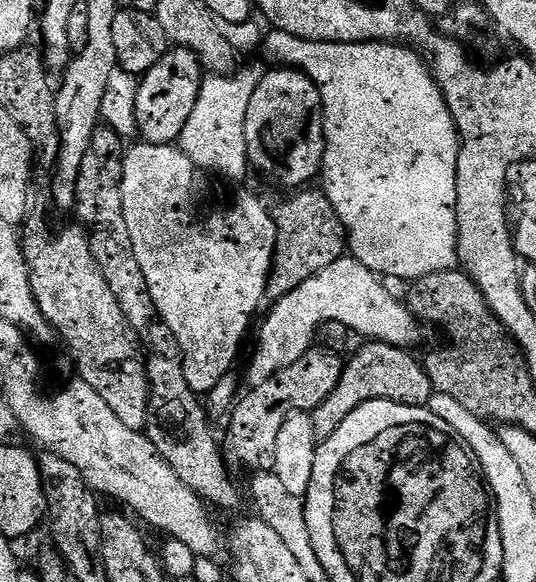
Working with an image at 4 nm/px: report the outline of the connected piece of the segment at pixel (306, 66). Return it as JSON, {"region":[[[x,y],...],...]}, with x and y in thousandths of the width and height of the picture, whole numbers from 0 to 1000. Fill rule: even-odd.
{"region":[[[509,48],[506,55],[491,58],[489,89],[493,88],[504,103],[515,105],[507,108],[517,113],[558,119],[575,127],[597,149],[597,162],[604,172],[604,223],[608,225],[601,325],[612,333],[623,363],[631,363],[638,376],[642,395],[649,400],[649,428],[655,440],[711,478],[741,476],[743,481],[761,483],[761,486],[774,486],[782,476],[793,476],[804,469],[853,460],[851,344],[854,342],[854,299],[858,297],[858,227],[851,222],[851,206],[843,201],[826,151],[810,131],[800,107],[797,103],[791,107],[776,93],[782,89],[774,82],[754,74],[677,70],[640,77],[629,70],[573,70],[517,48]]]}

